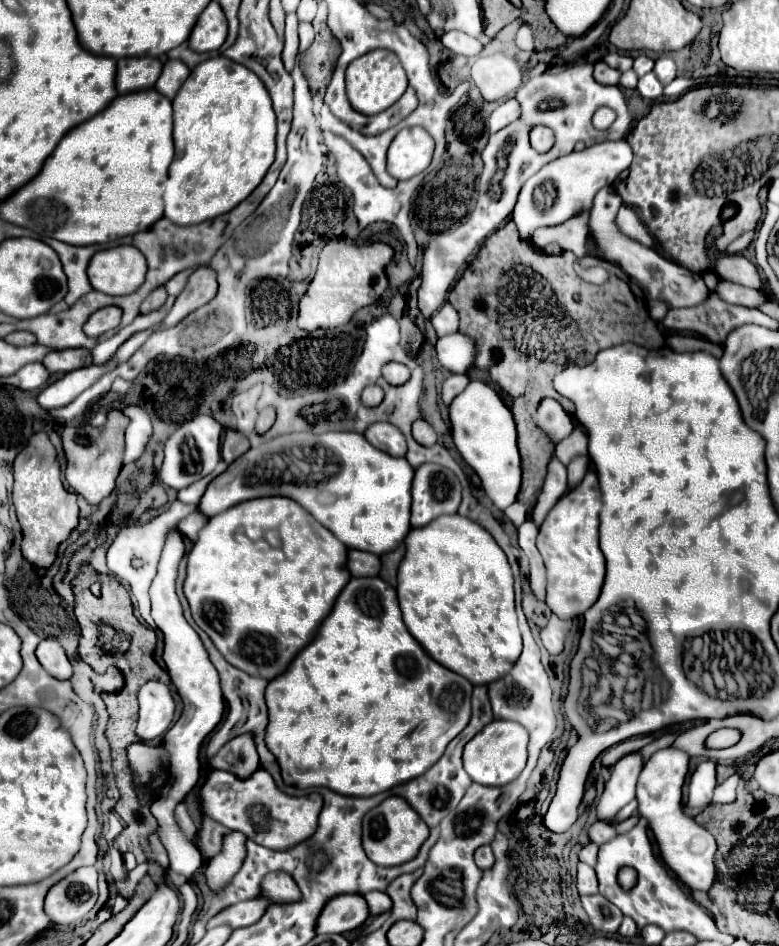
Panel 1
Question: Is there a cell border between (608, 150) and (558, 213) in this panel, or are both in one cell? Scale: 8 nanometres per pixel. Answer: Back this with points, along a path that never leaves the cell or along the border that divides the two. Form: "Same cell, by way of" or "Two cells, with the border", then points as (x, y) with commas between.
Same cell, by way of (583, 182)

